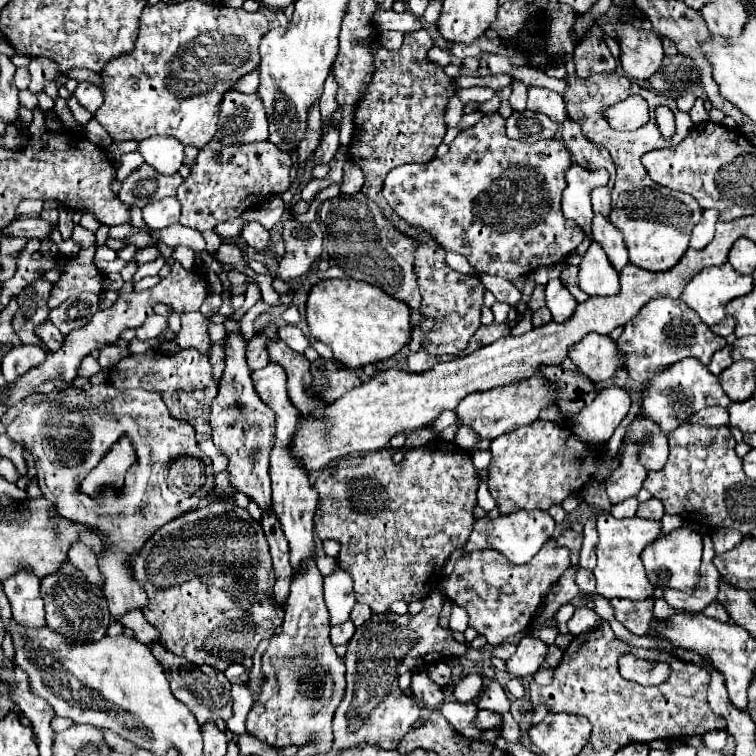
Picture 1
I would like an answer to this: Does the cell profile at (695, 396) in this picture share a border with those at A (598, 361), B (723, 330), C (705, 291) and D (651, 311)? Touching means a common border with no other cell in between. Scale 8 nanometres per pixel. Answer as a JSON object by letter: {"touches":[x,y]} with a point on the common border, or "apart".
{"A":"apart","B":"apart","C":"apart","D":{"touches":[672,364]}}

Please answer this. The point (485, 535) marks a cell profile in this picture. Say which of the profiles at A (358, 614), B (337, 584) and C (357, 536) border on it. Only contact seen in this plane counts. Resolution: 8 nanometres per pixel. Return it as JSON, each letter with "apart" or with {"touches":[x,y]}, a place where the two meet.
{"A":"apart","B":"apart","C":{"touches":[446,560]}}

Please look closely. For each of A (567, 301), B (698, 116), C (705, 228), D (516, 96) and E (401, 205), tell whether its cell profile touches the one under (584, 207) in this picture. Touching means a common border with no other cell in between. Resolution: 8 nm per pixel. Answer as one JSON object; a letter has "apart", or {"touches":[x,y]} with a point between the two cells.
{"A":"apart","B":"apart","C":"apart","D":"apart","E":{"touches":[561,203]}}

